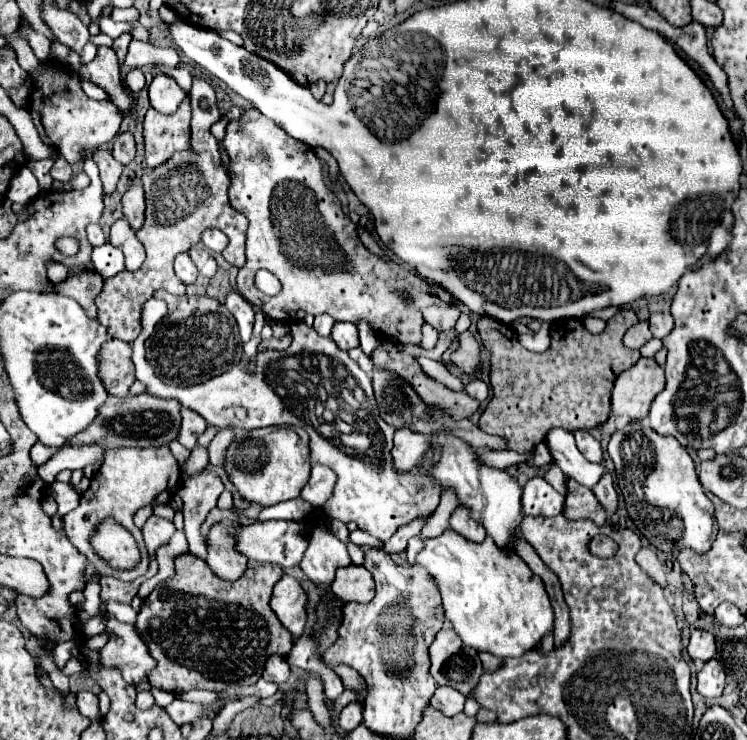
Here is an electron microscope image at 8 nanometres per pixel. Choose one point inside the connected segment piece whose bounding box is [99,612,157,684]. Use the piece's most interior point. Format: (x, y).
(125, 651)

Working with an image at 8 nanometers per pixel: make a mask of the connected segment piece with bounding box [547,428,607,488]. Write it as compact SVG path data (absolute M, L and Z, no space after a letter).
M561 428L551 430L547 434L547 444L555 458L555 464L563 470L563 474L569 478L575 478L579 484L587 488L593 488L607 472L605 464L593 464L585 460L585 456L575 446L573 434L567 430L561 430Z

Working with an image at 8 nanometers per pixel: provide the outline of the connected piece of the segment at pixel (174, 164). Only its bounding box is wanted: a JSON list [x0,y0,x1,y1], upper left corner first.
[95,78,247,342]

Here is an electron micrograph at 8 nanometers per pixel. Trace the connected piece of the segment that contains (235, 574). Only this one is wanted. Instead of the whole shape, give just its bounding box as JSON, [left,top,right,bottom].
[207,520,247,580]

